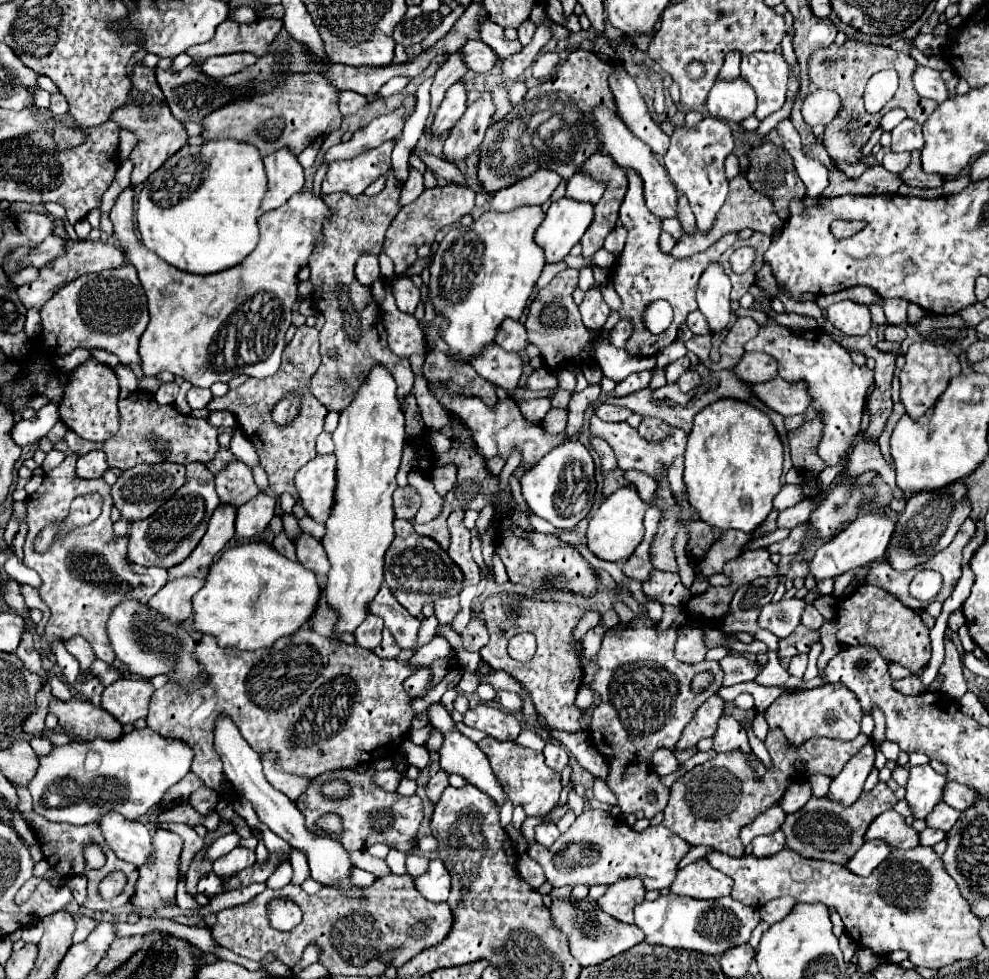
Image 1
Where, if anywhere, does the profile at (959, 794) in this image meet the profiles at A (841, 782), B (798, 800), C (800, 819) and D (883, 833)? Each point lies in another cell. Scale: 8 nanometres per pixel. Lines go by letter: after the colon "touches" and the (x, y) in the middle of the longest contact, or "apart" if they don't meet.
A: apart
B: apart
C: apart
D: apart

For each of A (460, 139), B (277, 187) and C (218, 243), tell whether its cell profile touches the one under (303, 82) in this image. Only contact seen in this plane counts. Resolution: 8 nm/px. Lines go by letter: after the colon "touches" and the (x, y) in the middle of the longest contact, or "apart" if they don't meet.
A: apart
B: touches (279, 150)
C: touches (239, 142)

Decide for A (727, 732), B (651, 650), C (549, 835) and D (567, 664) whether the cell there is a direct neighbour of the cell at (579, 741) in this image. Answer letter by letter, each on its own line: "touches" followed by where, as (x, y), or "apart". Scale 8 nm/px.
A: apart
B: touches (601, 754)
C: apart
D: touches (569, 732)

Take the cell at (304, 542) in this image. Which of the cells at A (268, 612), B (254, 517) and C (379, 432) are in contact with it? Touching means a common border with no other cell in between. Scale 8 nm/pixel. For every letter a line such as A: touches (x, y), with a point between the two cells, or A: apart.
A: touches (310, 570)
B: apart
C: touches (327, 558)

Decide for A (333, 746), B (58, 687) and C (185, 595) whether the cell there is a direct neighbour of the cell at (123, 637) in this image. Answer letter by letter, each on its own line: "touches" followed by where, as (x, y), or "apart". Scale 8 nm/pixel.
A: touches (196, 660)
B: apart
C: touches (151, 609)

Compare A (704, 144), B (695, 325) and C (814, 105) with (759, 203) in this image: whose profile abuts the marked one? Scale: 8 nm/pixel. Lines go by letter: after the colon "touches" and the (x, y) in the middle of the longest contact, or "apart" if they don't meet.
A: touches (718, 212)
B: apart
C: apart

